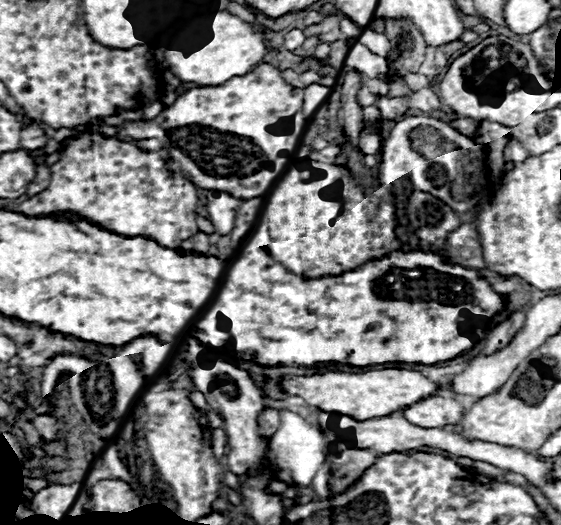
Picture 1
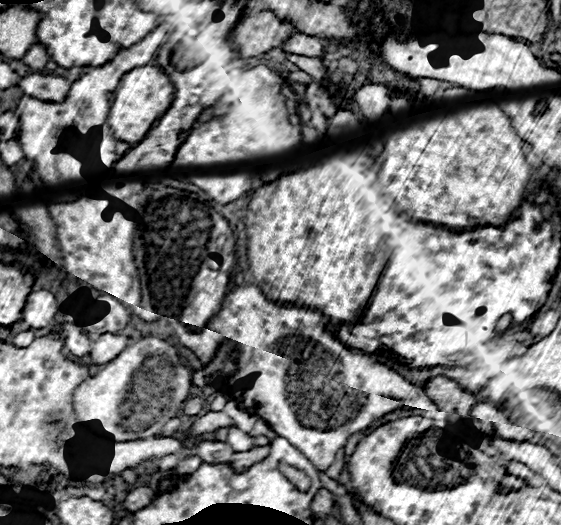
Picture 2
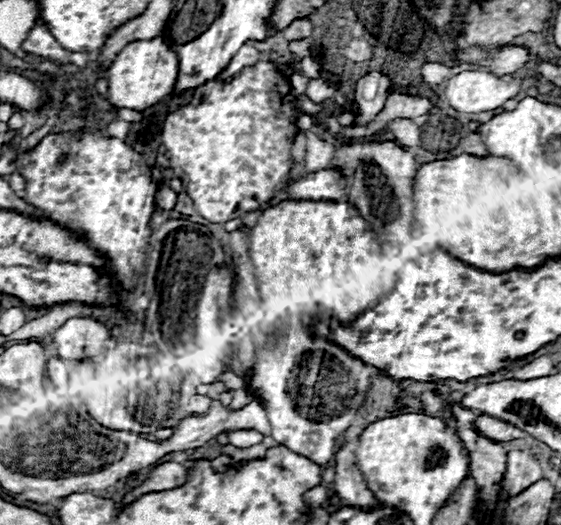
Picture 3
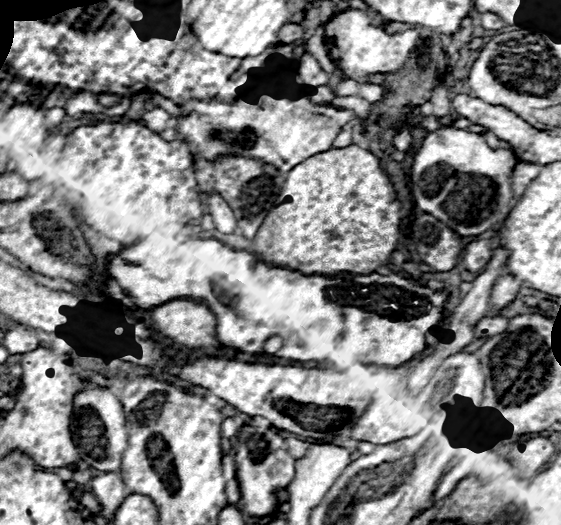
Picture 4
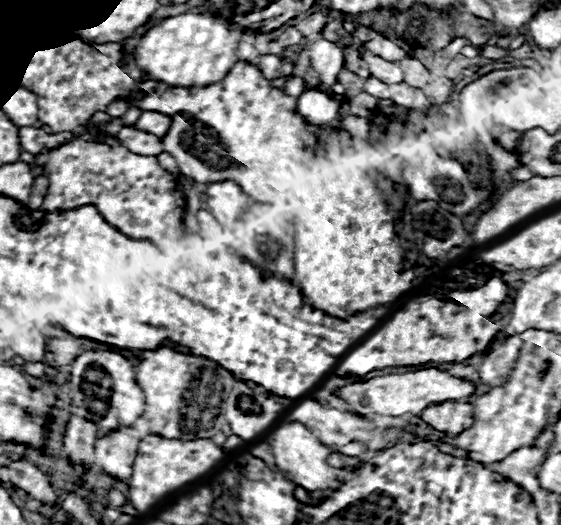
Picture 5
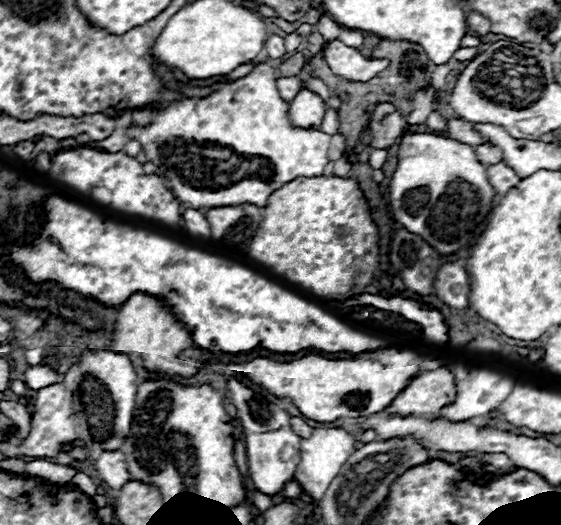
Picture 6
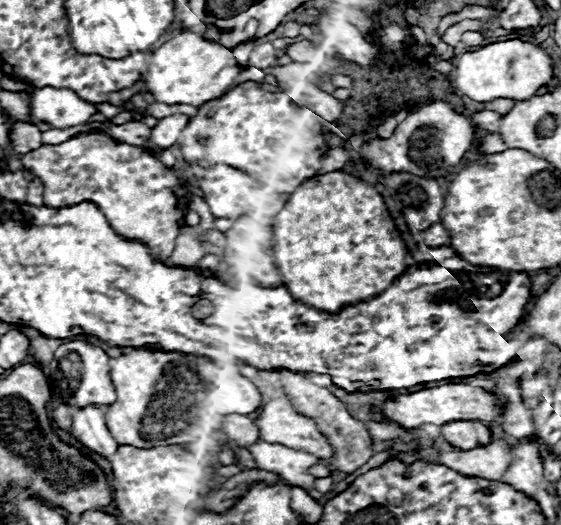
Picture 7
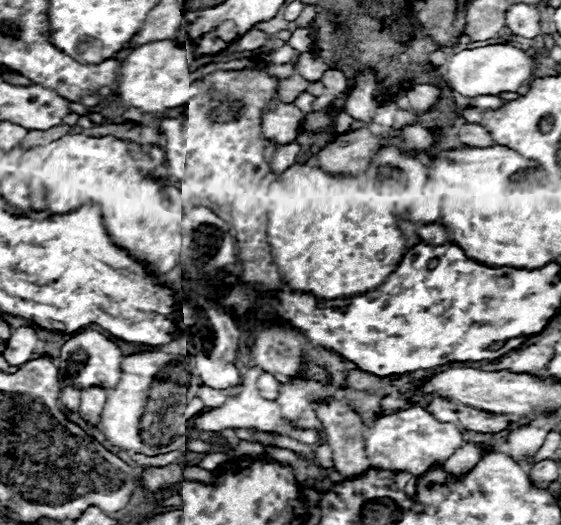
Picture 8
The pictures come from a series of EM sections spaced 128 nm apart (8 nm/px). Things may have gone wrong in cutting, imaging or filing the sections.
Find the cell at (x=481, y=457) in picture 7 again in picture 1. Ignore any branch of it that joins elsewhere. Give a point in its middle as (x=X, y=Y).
(x=543, y=394)

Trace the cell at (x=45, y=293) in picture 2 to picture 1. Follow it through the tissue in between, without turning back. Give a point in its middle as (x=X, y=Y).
(x=3, y=347)

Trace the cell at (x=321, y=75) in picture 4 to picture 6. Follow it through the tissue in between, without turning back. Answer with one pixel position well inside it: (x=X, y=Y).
(x=288, y=88)

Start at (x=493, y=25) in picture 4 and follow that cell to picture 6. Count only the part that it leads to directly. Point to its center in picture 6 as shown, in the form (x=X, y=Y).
(x=476, y=21)

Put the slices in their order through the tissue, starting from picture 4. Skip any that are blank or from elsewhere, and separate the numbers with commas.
4, 6, 1, 5, 7, 8, 3, 2

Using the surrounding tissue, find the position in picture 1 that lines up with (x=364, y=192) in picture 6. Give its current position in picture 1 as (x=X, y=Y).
(x=360, y=174)

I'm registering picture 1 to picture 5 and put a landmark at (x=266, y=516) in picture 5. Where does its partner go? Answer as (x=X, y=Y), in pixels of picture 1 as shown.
(x=256, y=511)

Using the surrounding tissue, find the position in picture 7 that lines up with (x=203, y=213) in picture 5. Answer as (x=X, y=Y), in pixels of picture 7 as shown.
(x=204, y=212)

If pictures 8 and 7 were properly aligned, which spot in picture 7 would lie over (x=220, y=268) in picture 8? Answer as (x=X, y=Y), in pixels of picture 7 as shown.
(x=221, y=300)

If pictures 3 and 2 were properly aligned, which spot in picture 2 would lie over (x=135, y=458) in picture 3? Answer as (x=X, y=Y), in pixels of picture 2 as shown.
(x=142, y=465)

